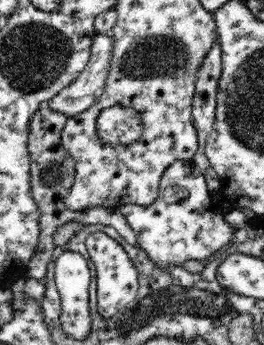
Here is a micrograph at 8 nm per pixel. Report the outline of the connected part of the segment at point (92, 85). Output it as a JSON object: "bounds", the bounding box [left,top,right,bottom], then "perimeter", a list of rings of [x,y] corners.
{"bounds":[47,34,113,117],"perimeter":[[[96,34],[91,44],[91,56],[85,70],[64,90],[47,101],[49,109],[74,117],[87,110],[96,98],[103,95],[111,56],[113,56],[113,37]]]}

